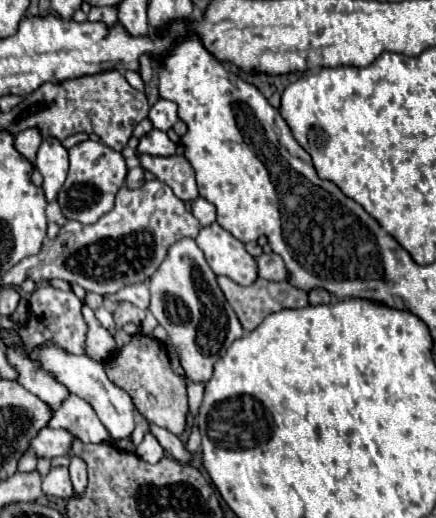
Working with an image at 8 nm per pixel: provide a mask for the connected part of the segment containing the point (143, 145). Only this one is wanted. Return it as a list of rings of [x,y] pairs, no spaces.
[[[151,130],[139,140],[137,154],[151,154],[151,156],[173,156],[175,154],[175,142],[169,140],[169,136],[161,130]]]

